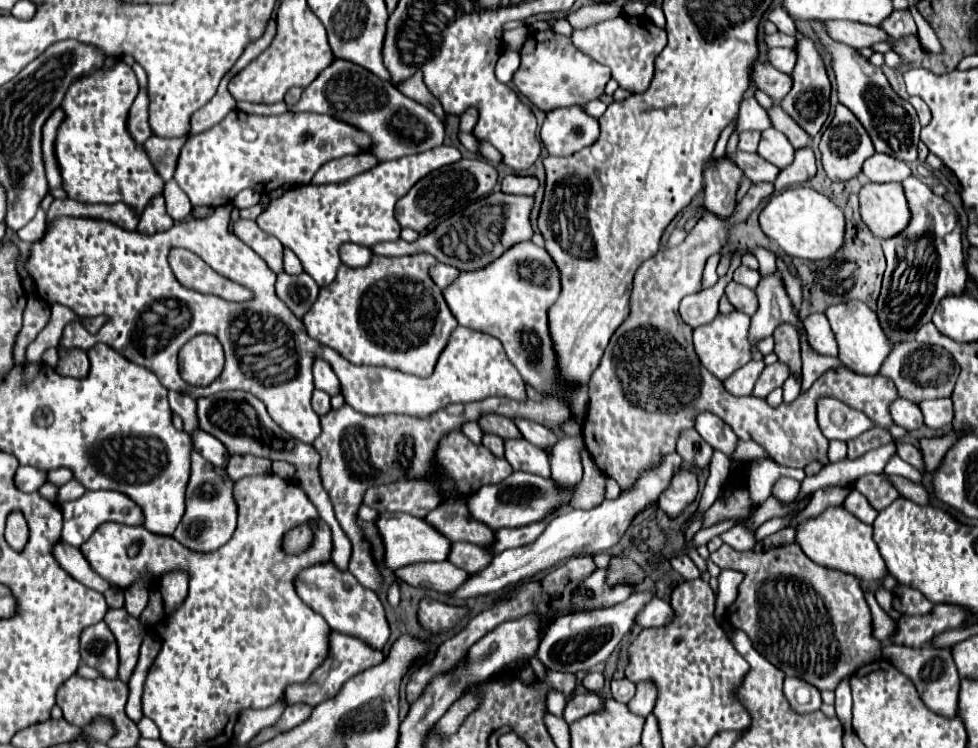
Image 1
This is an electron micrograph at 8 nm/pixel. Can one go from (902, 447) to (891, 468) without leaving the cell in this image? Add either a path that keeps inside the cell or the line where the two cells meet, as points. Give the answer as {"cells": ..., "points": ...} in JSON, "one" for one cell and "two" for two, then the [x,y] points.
{"cells":"two","points":[[897,455],[899,455],[899,458],[905,460],[906,463],[909,463],[911,464],[911,466],[917,468],[919,472],[925,474]]}

